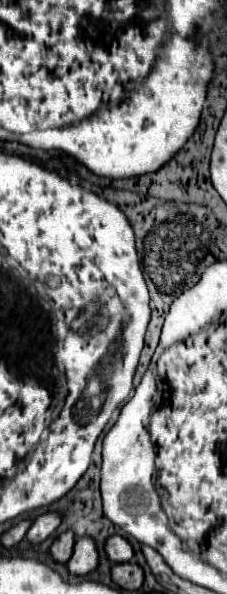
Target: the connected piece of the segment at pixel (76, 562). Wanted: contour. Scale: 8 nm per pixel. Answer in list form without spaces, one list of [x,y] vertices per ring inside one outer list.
[[[80,538],[74,544],[72,558],[68,560],[68,572],[72,576],[86,576],[98,566],[98,552],[92,538]]]

